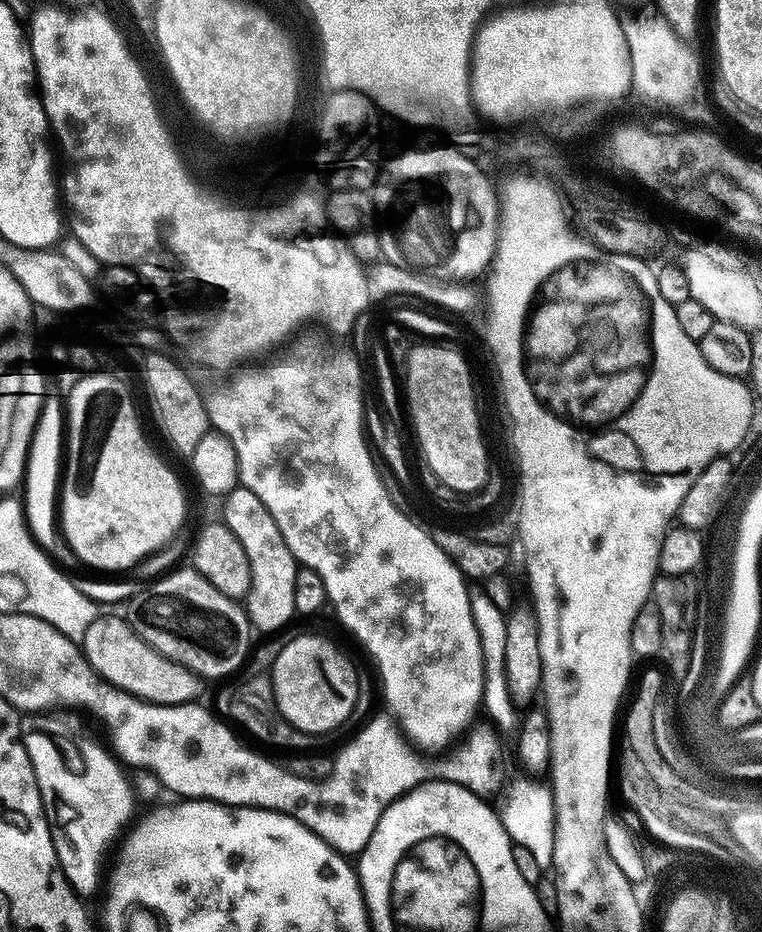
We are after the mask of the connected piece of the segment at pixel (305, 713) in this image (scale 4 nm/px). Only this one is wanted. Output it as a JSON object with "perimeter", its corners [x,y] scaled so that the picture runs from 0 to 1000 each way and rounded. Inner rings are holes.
{"perimeter":[[[388,682],[374,686],[370,700],[360,708],[354,724],[357,739],[365,762],[381,774],[385,781],[402,788],[427,788],[436,785],[445,777],[457,773],[457,767],[467,764],[466,751],[471,745],[470,717],[462,714],[462,708],[436,687],[425,682]]]}

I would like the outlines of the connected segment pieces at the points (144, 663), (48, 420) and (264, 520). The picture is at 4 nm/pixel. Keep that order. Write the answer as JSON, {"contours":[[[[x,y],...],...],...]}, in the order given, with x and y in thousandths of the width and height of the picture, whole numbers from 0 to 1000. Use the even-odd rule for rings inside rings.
{"contours":[[[[134,659],[118,670],[108,688],[108,698],[117,709],[119,716],[138,731],[146,733],[148,737],[163,740],[176,747],[180,747],[193,753],[213,756],[231,756],[251,754],[262,742],[264,726],[253,724],[247,717],[227,710],[223,707],[207,702],[173,673],[169,672],[164,662],[142,661]]],[[[68,425],[62,426],[54,433],[51,448],[47,451],[46,461],[42,464],[41,479],[37,481],[35,500],[29,516],[29,540],[31,542],[31,554],[41,569],[42,576],[54,586],[63,585],[66,577],[73,570],[73,546],[76,543],[76,523],[79,519],[79,508],[81,504],[81,482],[84,479],[84,438],[79,431]]],[[[311,521],[293,533],[294,554],[291,561],[301,567],[318,582],[318,590],[323,590],[323,603],[328,603],[328,633],[323,641],[323,656],[332,675],[349,680],[366,679],[371,670],[378,670],[388,661],[386,650],[386,616],[391,602],[381,586],[375,586],[375,577],[370,577],[370,569],[365,569],[365,560],[344,543],[344,534],[333,530],[333,526]]]]}

